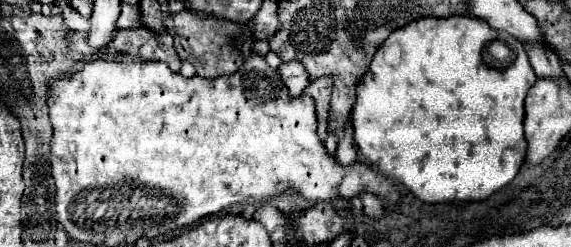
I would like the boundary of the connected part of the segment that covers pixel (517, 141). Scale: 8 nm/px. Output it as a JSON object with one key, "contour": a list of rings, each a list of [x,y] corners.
{"contour":[[[449,16],[449,18],[421,18],[395,30],[387,42],[383,42],[377,50],[373,62],[369,64],[367,72],[355,84],[355,104],[351,110],[351,124],[353,124],[353,138],[355,146],[359,148],[361,156],[371,162],[381,174],[399,180],[409,192],[413,192],[421,202],[439,204],[439,202],[453,202],[453,200],[485,200],[505,184],[509,184],[525,158],[525,136],[523,136],[523,100],[529,88],[535,84],[537,76],[529,64],[529,56],[521,42],[511,38],[511,34],[497,32],[487,26],[481,18],[469,16]]]}

